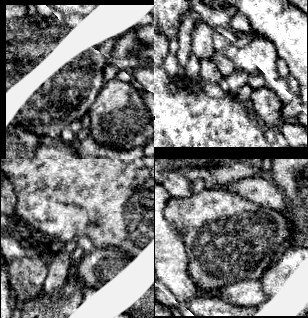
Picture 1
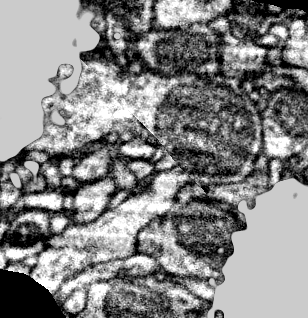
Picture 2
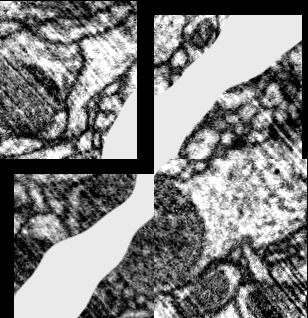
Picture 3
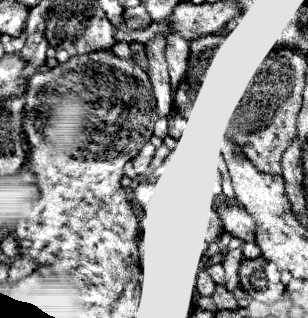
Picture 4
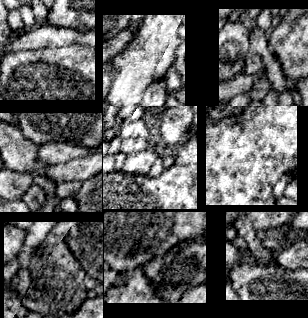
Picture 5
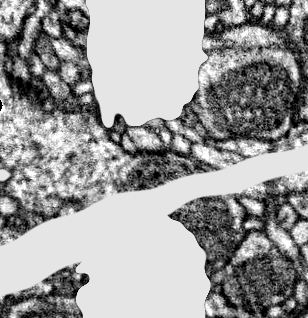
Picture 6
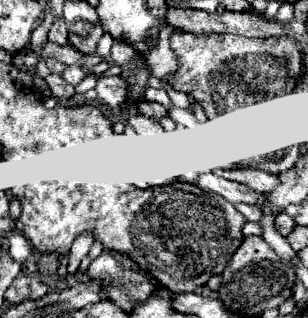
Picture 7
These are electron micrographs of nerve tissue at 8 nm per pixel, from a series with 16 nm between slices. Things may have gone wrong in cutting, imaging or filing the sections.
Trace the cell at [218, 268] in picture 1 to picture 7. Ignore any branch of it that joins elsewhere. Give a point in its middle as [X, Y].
[232, 79]

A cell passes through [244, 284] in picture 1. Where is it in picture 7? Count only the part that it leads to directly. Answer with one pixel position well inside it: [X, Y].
[264, 182]

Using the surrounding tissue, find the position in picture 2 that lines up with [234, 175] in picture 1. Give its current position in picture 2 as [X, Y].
[190, 297]

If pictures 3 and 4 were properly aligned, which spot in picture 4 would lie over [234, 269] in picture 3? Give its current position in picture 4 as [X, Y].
[10, 171]

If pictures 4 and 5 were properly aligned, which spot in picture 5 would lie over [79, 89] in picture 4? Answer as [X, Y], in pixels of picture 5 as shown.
[110, 234]

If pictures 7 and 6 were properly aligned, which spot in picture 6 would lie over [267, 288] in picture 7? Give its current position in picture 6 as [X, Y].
[270, 287]

